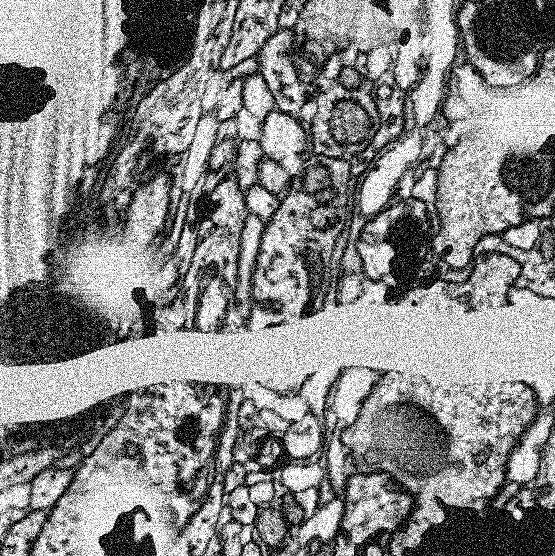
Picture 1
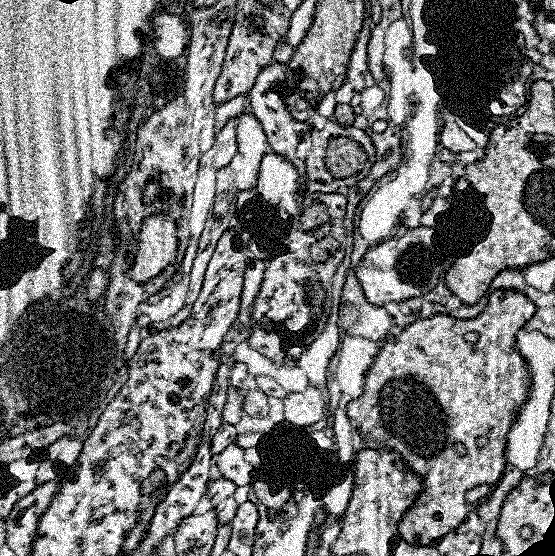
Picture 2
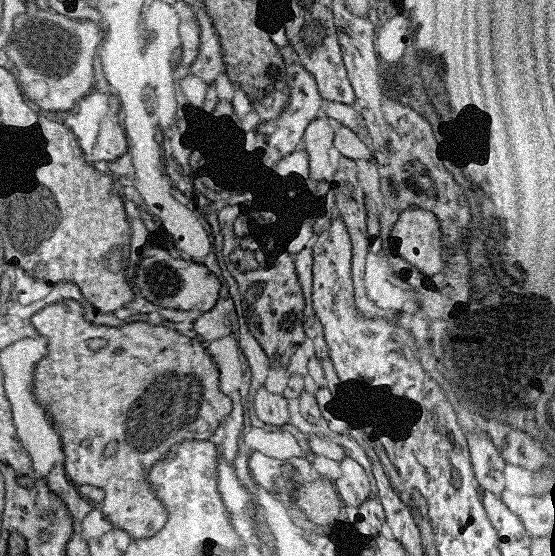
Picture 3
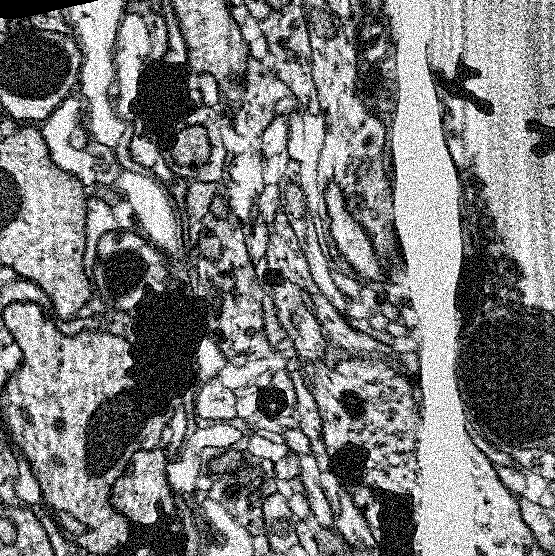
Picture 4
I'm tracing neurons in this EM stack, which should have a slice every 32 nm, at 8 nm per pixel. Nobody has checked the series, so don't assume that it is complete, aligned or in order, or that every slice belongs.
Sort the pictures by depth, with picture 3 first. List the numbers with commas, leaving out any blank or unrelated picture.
3, 2, 1, 4

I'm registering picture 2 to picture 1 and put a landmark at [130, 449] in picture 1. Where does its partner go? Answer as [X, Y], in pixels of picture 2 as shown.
[129, 417]

